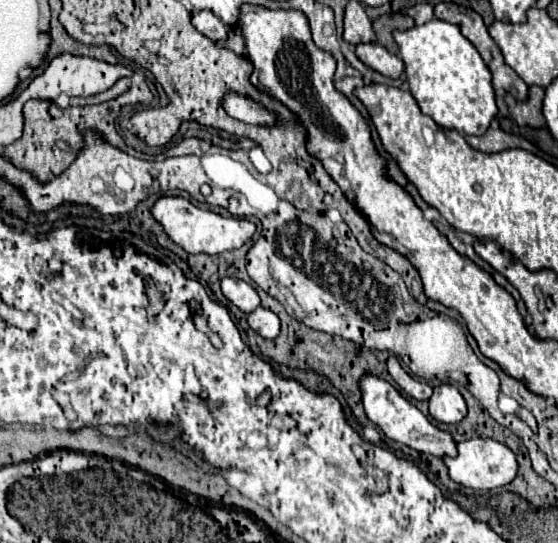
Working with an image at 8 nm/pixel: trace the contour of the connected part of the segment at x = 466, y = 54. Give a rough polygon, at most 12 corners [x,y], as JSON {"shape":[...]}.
{"shape":[[434,18],[394,31],[404,77],[440,127],[498,113],[476,47]]}

